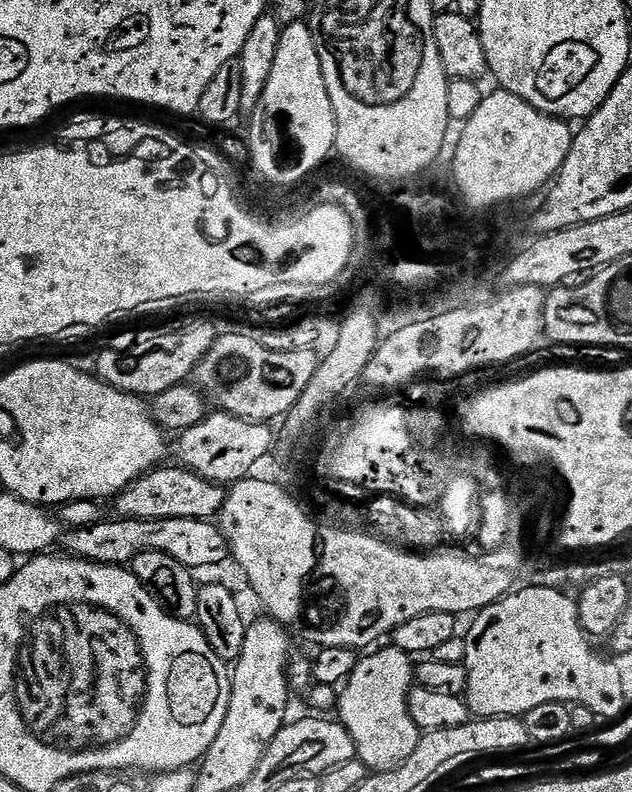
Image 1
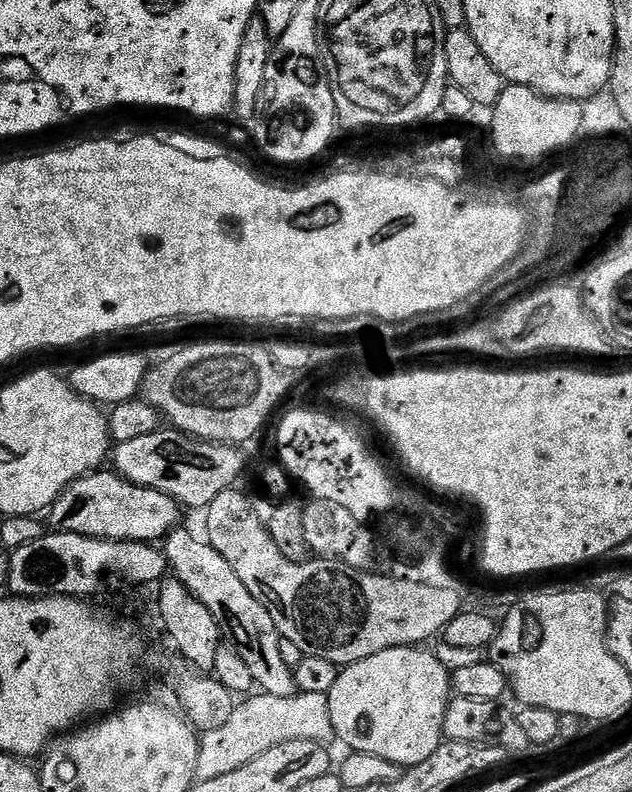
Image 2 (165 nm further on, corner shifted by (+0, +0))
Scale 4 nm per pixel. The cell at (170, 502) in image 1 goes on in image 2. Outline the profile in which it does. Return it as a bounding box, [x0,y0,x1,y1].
[46,470,182,544]

